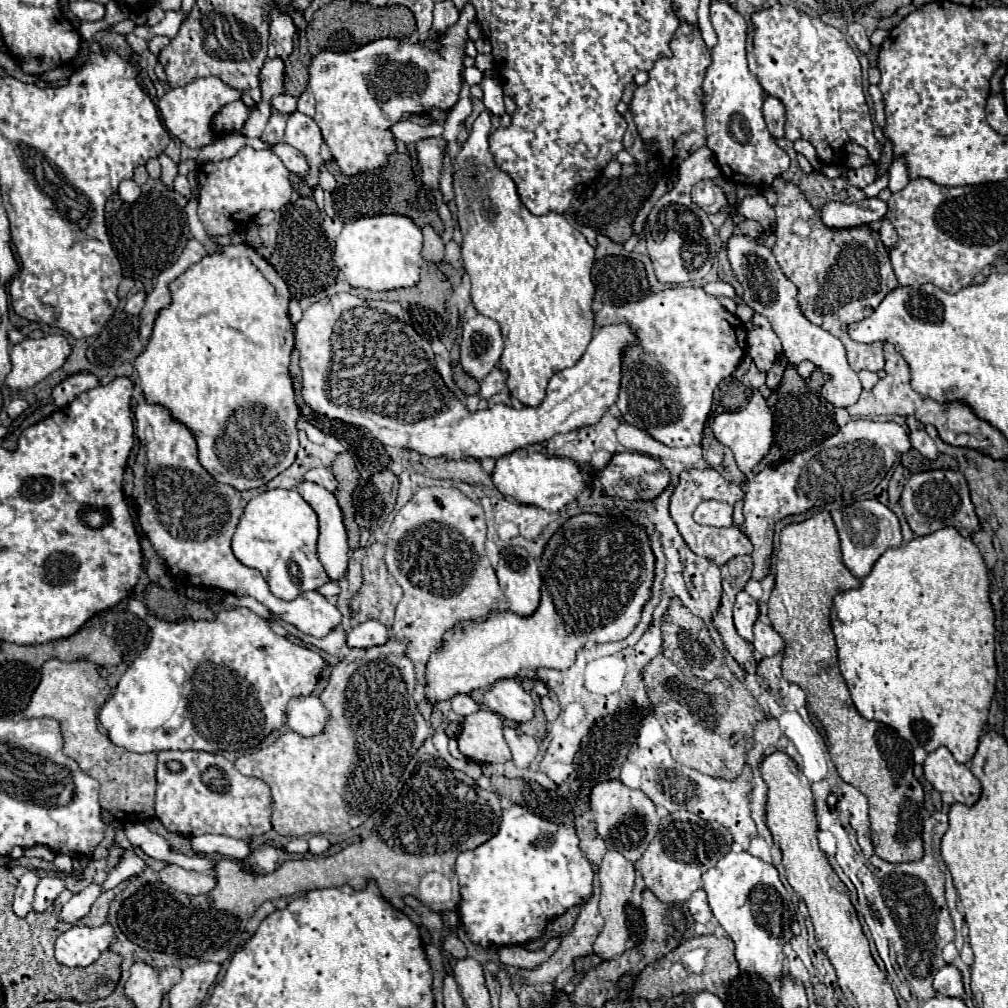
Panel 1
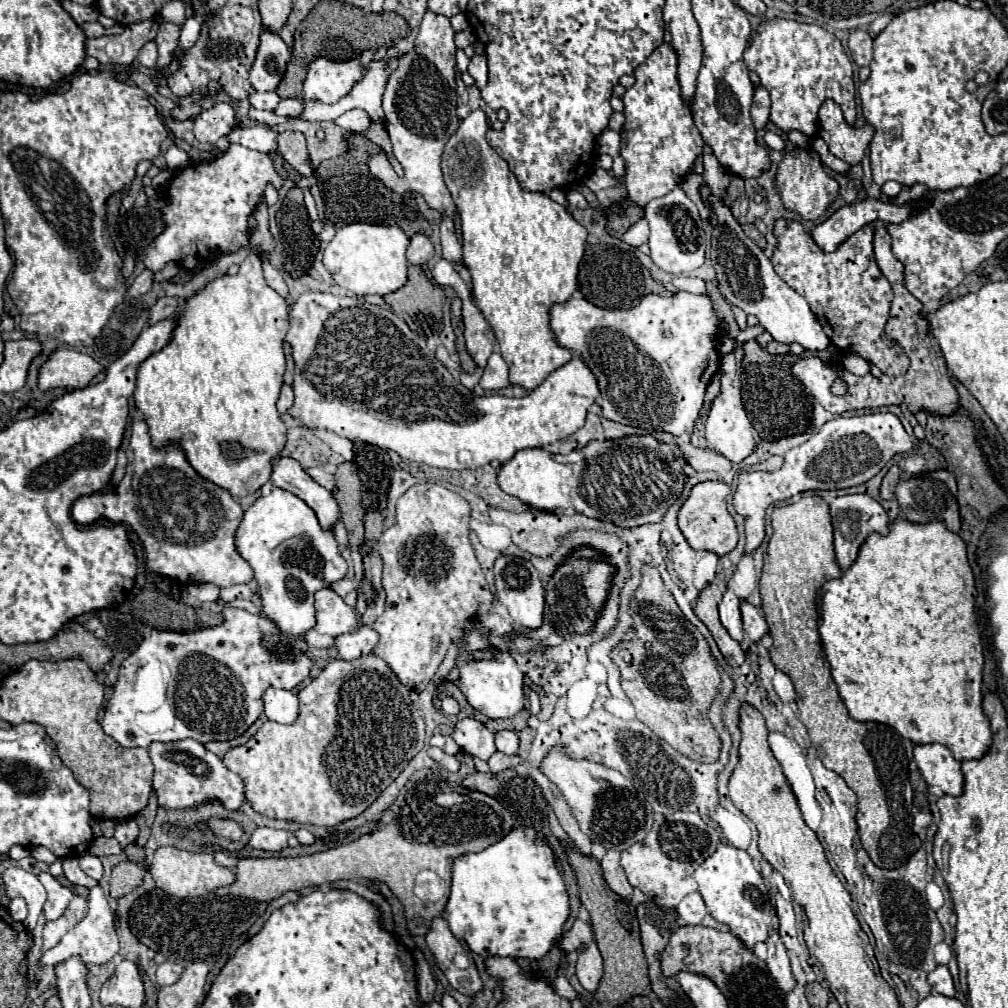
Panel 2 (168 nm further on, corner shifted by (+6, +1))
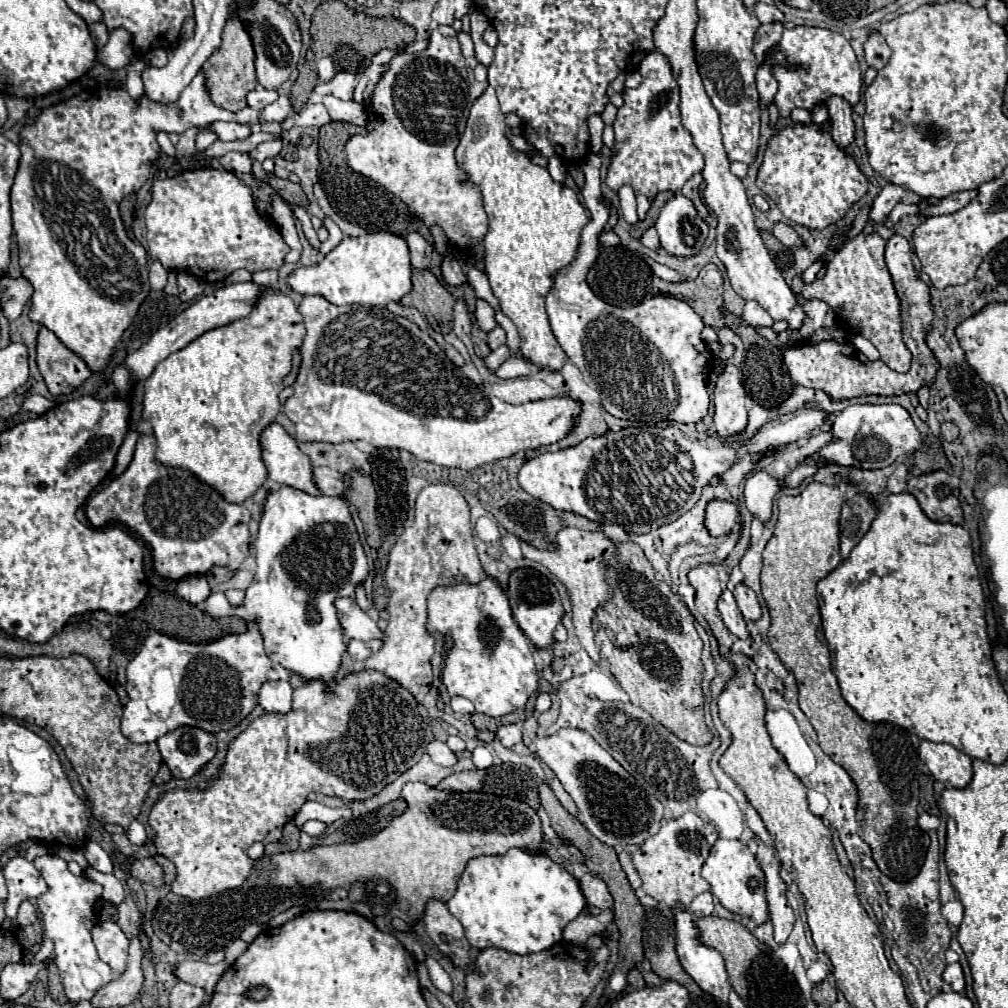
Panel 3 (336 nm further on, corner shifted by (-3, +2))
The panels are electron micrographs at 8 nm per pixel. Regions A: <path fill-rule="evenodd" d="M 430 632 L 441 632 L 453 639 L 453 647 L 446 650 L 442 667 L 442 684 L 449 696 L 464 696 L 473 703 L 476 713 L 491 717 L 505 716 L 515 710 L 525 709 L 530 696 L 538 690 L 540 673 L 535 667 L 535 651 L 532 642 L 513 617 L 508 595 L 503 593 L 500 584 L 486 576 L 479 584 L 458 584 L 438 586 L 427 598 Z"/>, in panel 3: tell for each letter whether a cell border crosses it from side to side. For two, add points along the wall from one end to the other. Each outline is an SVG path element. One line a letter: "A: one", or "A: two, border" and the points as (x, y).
A: one

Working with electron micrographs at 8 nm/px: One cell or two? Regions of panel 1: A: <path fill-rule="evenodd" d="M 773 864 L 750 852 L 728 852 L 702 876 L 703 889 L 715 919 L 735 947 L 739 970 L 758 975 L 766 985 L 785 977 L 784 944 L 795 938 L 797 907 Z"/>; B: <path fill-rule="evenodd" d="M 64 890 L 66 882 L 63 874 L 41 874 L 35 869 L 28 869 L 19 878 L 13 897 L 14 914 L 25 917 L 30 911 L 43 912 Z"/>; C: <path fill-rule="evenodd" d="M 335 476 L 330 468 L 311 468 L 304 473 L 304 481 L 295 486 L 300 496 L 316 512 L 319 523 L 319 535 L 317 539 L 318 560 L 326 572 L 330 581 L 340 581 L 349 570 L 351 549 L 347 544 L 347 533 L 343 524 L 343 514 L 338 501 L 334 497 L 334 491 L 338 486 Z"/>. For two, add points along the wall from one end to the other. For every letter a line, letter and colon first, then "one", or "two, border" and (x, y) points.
A: one
B: two, border (42, 874), (35, 885), (32, 903), (33, 910)
C: two, border (304, 481), (313, 481), (332, 493)

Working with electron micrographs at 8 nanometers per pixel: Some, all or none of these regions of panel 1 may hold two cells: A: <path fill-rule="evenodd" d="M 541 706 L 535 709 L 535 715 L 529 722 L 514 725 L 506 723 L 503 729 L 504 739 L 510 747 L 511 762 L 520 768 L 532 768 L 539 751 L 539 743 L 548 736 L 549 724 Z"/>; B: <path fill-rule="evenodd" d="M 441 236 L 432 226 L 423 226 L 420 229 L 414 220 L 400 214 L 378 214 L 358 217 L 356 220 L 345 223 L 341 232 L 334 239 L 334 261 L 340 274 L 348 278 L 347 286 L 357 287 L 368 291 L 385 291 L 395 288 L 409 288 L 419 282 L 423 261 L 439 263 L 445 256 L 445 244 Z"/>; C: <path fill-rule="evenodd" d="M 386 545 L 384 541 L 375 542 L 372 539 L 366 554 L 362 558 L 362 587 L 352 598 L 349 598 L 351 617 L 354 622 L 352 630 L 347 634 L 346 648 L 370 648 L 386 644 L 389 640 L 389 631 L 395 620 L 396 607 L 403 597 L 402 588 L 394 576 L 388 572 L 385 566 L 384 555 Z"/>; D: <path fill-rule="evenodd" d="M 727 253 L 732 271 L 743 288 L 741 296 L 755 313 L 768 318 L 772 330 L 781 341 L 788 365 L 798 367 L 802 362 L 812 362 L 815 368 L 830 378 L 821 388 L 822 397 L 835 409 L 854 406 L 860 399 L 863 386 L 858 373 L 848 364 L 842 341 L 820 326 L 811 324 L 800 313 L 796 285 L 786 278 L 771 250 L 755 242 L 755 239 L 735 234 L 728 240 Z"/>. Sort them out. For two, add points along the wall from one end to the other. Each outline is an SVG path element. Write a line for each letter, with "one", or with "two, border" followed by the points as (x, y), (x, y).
A: two, border (516, 725), (518, 731), (531, 735), (539, 742)
B: two, border (421, 229), (421, 256), (423, 260)
C: two, border (354, 624), (373, 618), (389, 629)
D: one

